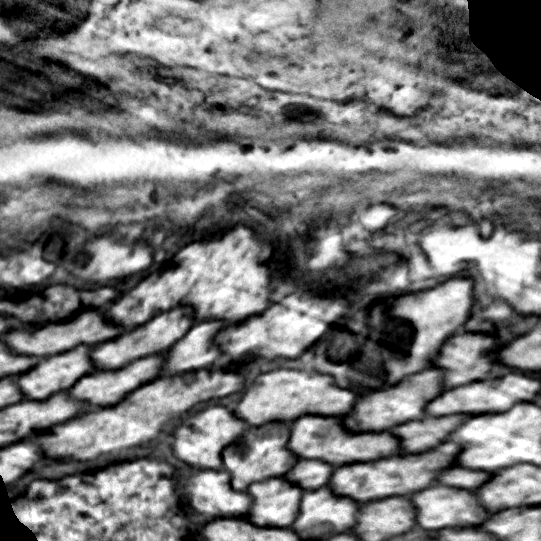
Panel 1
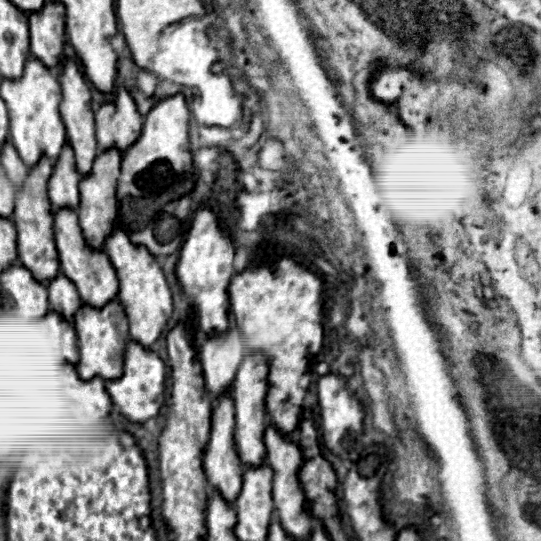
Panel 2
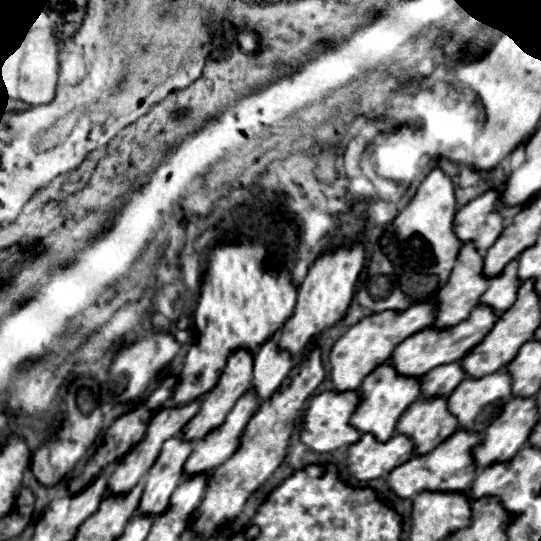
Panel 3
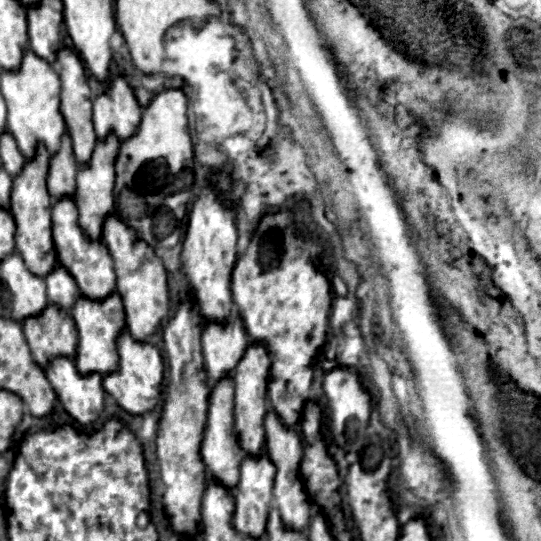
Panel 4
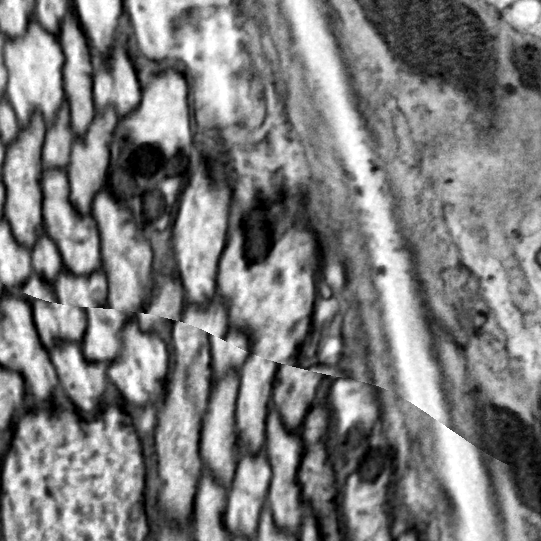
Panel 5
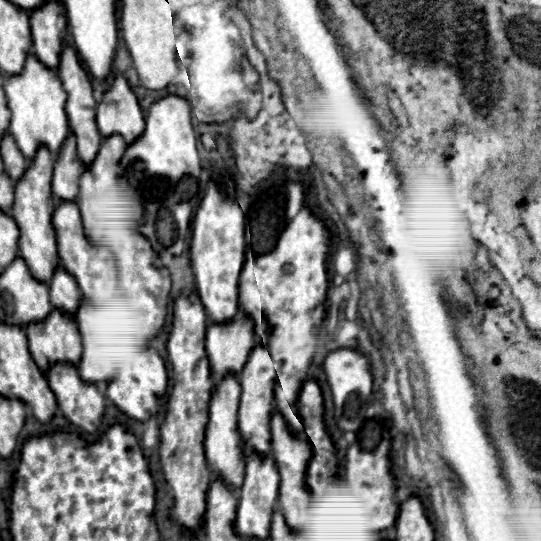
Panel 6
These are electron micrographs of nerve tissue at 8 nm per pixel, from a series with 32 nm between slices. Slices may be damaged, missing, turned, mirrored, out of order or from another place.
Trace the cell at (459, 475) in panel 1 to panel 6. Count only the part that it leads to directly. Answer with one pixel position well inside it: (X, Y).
(15, 163)

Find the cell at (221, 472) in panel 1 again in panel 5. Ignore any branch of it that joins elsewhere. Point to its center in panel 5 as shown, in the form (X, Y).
(84, 382)

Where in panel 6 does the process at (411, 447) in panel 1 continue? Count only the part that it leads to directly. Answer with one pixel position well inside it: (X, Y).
(66, 175)

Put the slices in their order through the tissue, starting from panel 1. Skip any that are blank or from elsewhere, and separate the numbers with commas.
1, 2, 3, 4, 5, 6

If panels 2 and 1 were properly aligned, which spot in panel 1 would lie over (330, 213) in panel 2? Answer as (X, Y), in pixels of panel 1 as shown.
(300, 188)

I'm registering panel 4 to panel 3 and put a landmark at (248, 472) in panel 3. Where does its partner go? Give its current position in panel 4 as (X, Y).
(177, 468)

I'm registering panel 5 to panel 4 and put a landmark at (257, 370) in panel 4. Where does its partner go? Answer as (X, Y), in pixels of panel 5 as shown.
(262, 374)

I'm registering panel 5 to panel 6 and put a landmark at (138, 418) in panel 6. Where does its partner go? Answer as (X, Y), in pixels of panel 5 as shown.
(136, 398)

